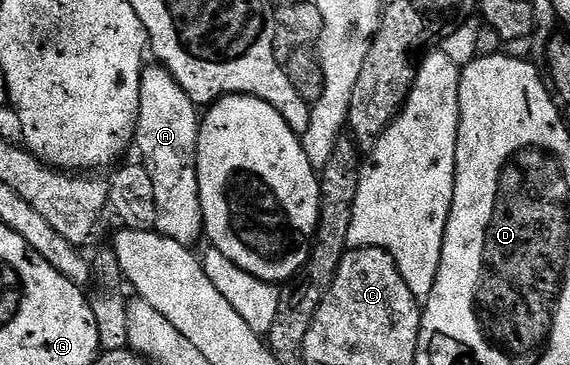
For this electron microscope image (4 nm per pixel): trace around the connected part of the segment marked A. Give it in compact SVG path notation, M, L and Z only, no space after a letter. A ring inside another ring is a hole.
M152 66L143 68L139 86L139 117L135 120L133 143L151 162L149 178L153 180L156 204L161 208L157 215L159 234L191 247L205 231L203 210L199 204L199 174L195 172L201 111L164 66Z

